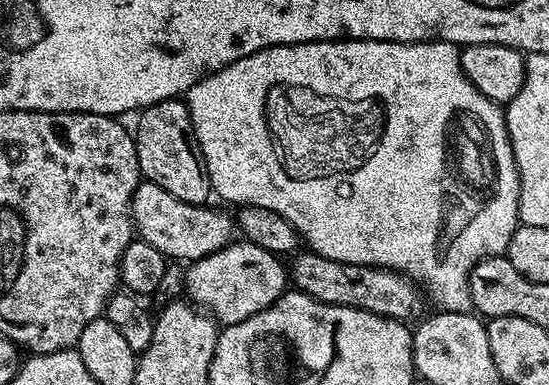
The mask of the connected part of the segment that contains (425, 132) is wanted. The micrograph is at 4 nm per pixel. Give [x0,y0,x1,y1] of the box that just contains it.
[187,39,521,271]

